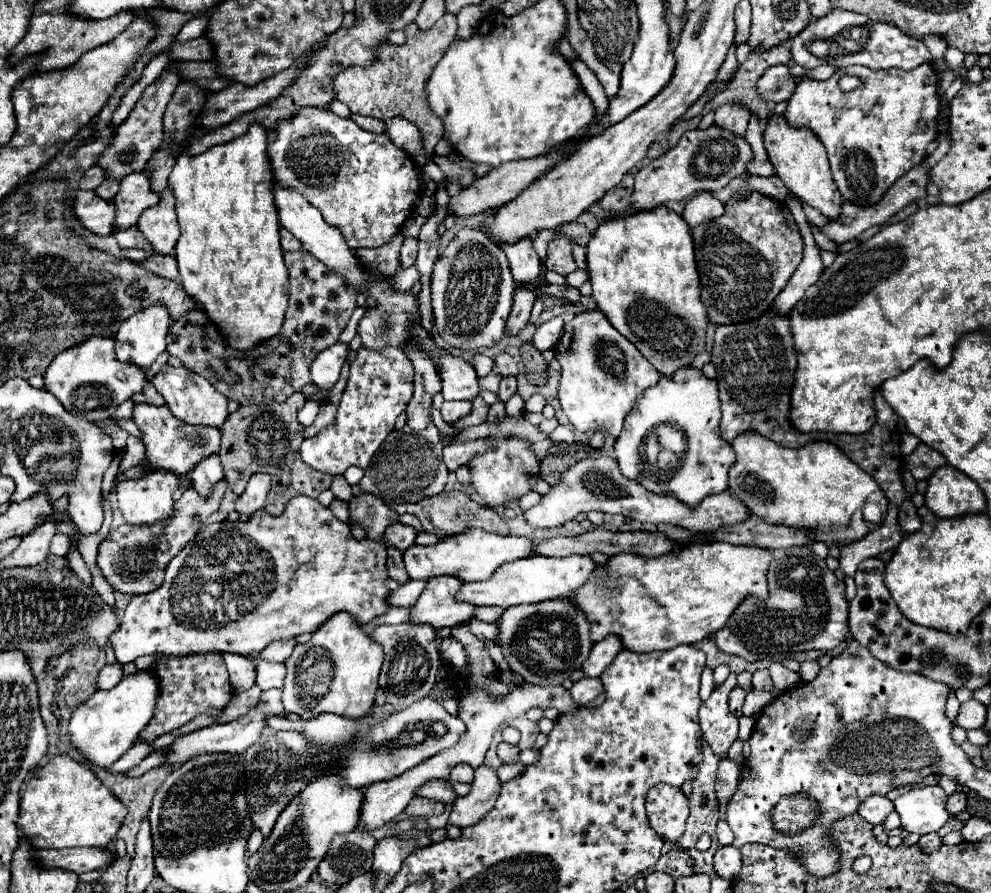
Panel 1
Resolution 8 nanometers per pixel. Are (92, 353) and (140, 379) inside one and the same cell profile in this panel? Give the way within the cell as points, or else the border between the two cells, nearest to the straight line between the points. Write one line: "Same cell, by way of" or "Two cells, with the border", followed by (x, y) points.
Same cell, by way of (111, 370), (124, 368)

